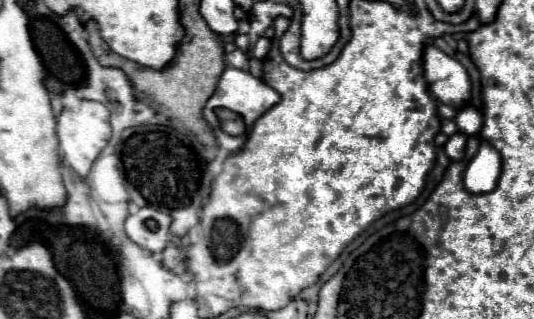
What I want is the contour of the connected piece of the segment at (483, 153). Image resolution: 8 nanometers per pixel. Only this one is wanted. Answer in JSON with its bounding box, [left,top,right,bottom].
[463,142,501,194]

